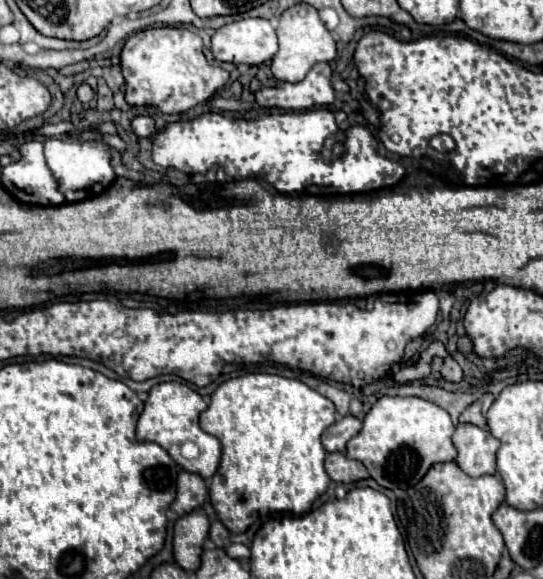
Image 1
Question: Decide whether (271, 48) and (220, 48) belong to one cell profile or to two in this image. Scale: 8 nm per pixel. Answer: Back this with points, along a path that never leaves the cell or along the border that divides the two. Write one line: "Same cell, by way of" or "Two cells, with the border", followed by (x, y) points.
Same cell, by way of (243, 47)

